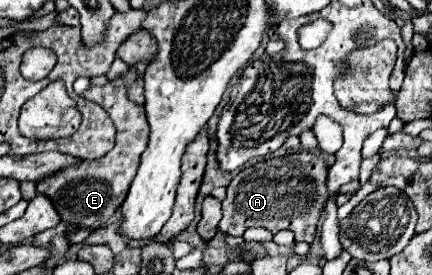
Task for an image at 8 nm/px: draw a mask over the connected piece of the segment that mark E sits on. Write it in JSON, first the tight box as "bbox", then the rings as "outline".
{"bbox":[38,66,148,230],"outline":[[[128,66],[126,74],[118,76],[117,79],[108,82],[106,86],[90,86],[90,90],[84,94],[86,100],[100,104],[112,118],[112,122],[116,126],[114,148],[100,160],[84,160],[76,168],[62,170],[62,172],[54,174],[52,178],[46,178],[44,182],[38,182],[38,192],[52,198],[52,202],[64,222],[72,222],[72,224],[78,224],[80,228],[96,230],[124,202],[124,198],[128,194],[128,186],[136,176],[140,154],[144,152],[144,148],[148,144],[148,122],[146,122],[144,108],[134,104],[128,98],[128,84],[126,83],[133,83],[138,78],[140,78],[140,74],[138,74],[136,66]]]}

